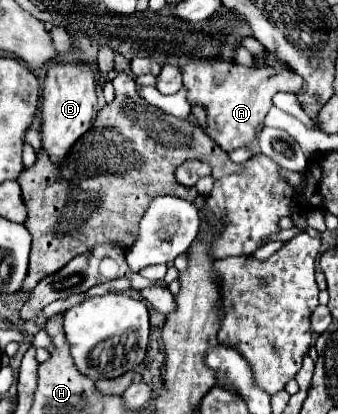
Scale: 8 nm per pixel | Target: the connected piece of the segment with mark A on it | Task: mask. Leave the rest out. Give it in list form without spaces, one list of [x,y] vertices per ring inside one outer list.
[[[264,52],[264,56],[256,60],[256,68],[228,64],[219,58],[199,58],[180,66],[180,70],[190,106],[202,106],[206,110],[204,134],[226,152],[252,144],[276,92],[298,92],[298,88],[302,88],[302,78],[286,72],[270,52]]]

